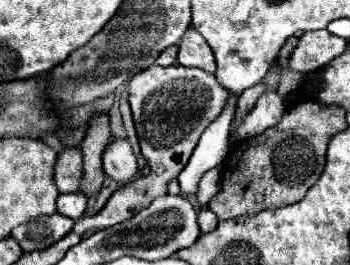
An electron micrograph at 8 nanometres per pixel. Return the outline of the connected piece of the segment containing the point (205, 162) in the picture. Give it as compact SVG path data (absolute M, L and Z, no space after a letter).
M232 94L224 112L204 130L204 134L200 136L198 146L194 148L186 168L180 172L178 182L182 188L184 196L194 196L198 192L198 184L200 178L220 166L228 154L228 136L230 136L230 122L234 118L234 108L236 108L236 100L238 96Z

